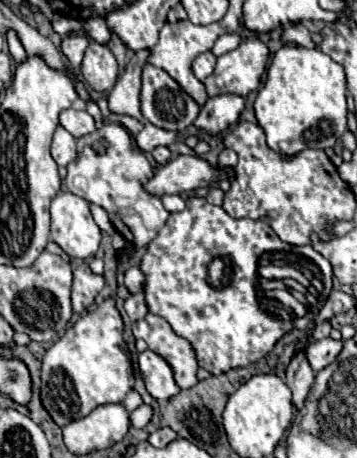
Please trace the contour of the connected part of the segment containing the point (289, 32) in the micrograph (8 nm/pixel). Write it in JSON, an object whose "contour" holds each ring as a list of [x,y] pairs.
{"contour":[[[296,22],[296,24],[288,26],[288,28],[284,28],[280,38],[282,38],[282,42],[286,42],[286,44],[296,44],[296,46],[306,46],[306,48],[316,46],[316,44],[310,40],[308,28],[306,28],[304,24],[300,24],[300,22]]]}

